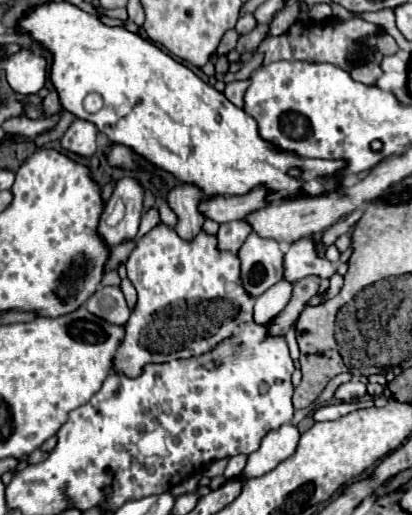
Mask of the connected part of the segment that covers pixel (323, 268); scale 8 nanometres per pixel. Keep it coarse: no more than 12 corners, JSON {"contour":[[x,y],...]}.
{"contour":[[301,237],[283,257],[283,277],[329,279],[335,265],[319,257],[319,241]]}

